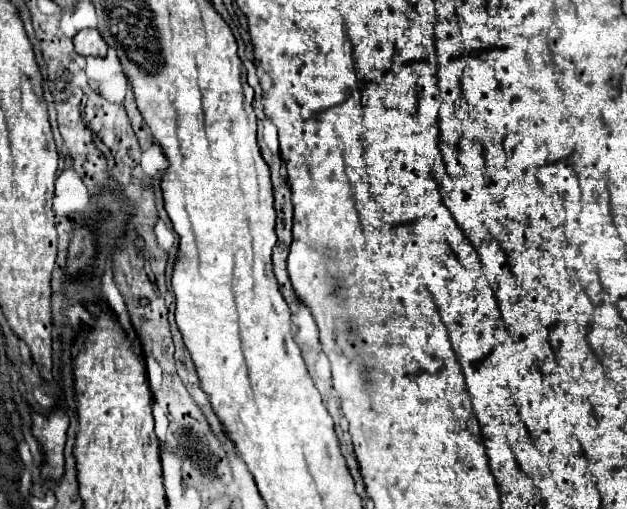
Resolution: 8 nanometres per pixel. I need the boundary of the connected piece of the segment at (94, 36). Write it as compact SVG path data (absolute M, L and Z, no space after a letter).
M79 30L73 38L75 52L81 56L105 56L107 44L103 42L101 34L97 30Z

